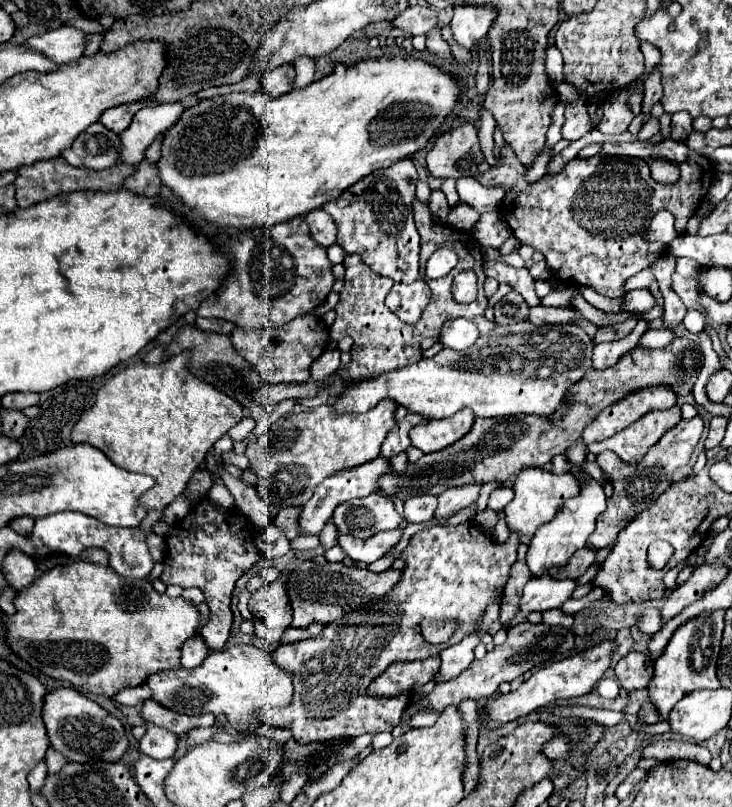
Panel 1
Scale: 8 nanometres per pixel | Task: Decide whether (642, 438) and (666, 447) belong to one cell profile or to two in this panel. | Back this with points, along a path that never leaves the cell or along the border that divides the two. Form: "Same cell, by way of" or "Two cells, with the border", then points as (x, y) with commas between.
Two cells, with the border (629, 463), (639, 463), (648, 452), (648, 449), (654, 443), (657, 443), (657, 440), (660, 440), (668, 429), (675, 427), (679, 423)

